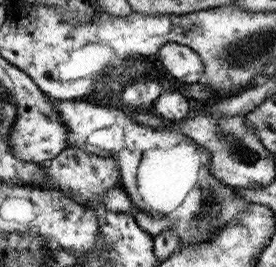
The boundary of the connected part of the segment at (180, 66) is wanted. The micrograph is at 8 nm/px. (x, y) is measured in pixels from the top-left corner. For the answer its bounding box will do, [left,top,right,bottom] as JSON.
[154,44,204,83]

